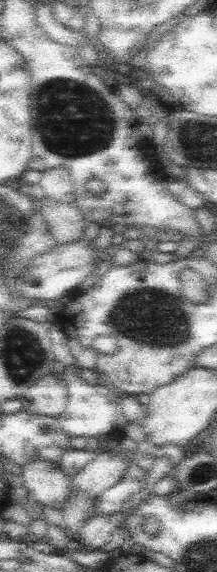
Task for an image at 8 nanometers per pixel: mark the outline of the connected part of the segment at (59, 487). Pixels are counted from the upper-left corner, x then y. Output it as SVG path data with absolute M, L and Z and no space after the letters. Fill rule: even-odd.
M39 458L22 465L21 470L32 507L49 507L62 512L70 494L72 478L53 461Z

